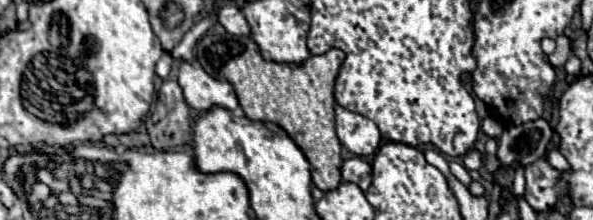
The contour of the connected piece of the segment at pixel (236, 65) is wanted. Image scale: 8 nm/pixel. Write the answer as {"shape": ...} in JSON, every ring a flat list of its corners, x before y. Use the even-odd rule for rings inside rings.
{"shape":[[205,34,197,42,197,60,203,66,203,70,217,78,217,80,227,80,233,84,239,104,247,118,251,120,261,120,261,122,273,122,281,126,291,140,303,150,305,158,311,164,311,176,313,184,321,188,323,192,329,192,341,184,341,142,335,134,335,96,333,96,333,86,335,78,339,74,341,62,345,60,345,54,337,48,321,54,321,56,309,56,303,64,277,64,269,62,261,56,259,46,249,38,249,36,233,36,233,34]]}

